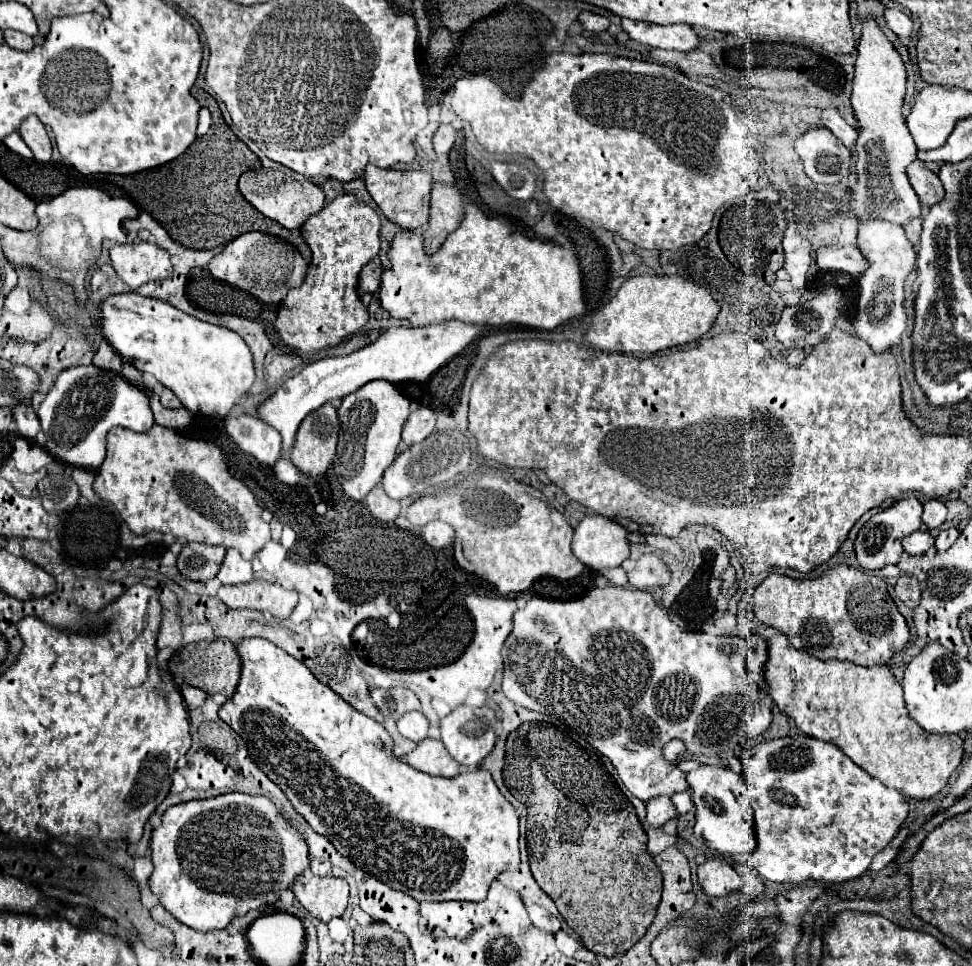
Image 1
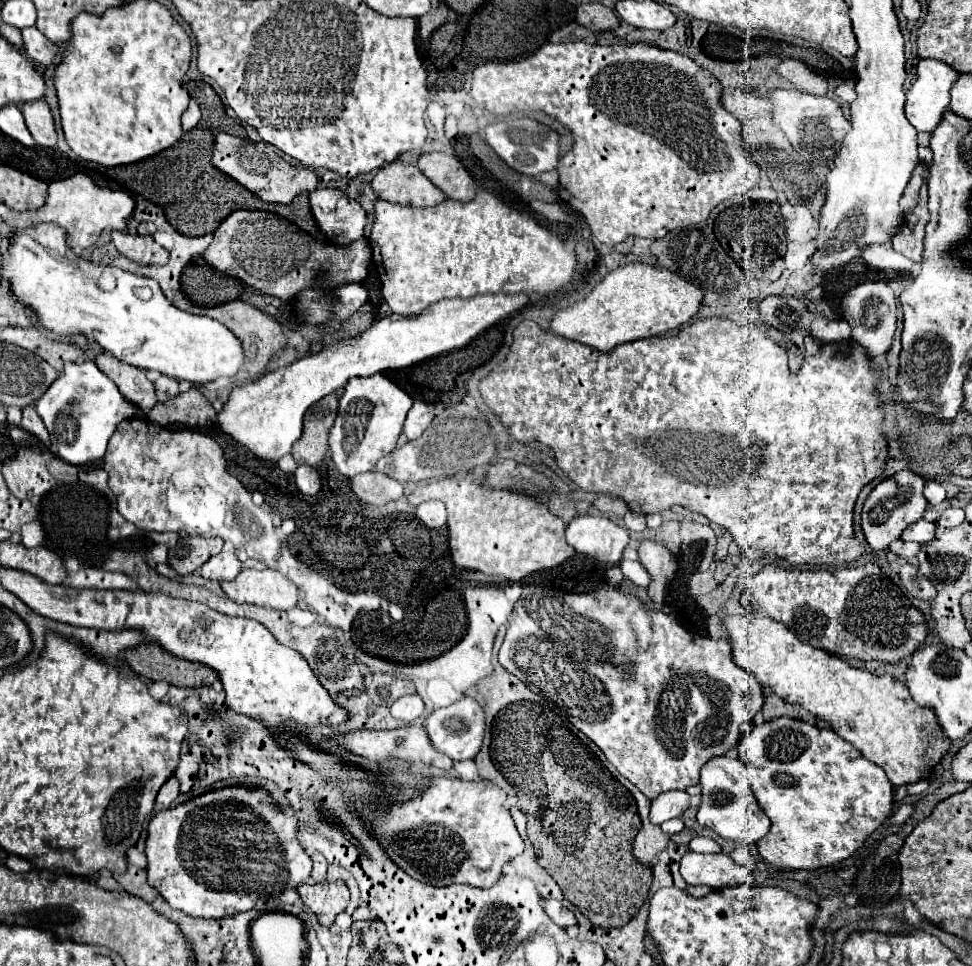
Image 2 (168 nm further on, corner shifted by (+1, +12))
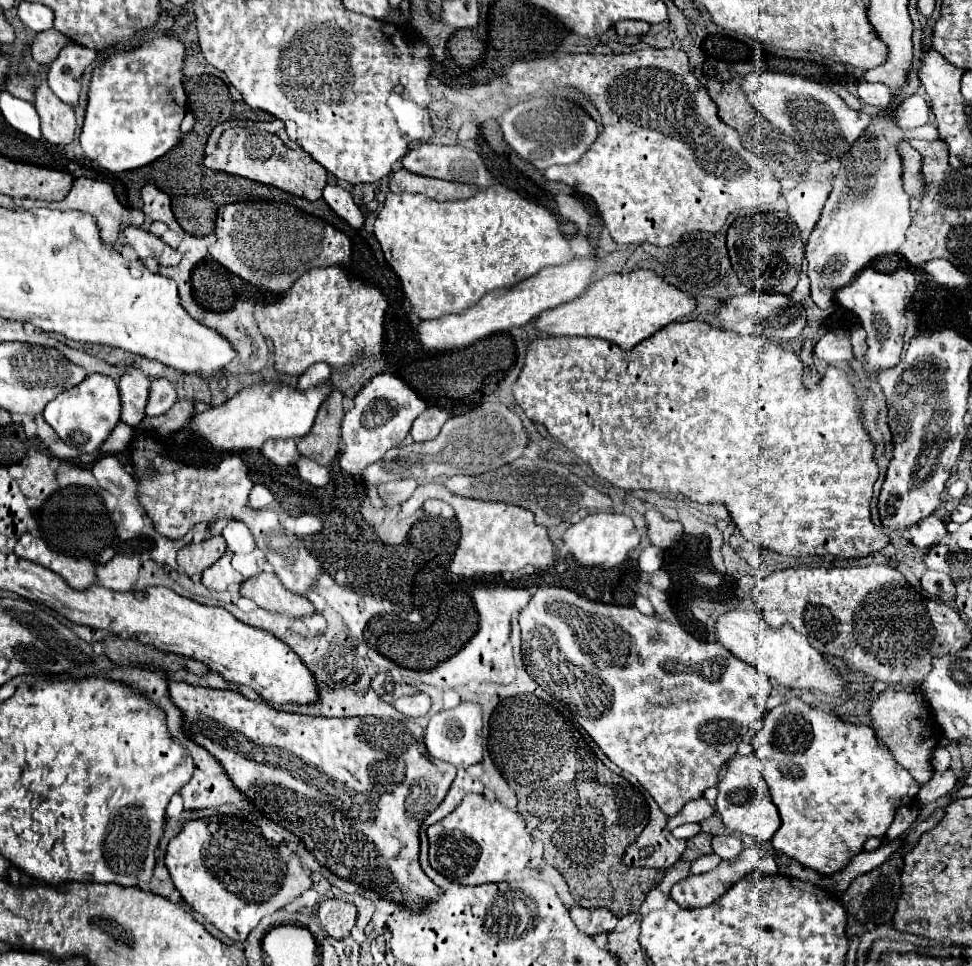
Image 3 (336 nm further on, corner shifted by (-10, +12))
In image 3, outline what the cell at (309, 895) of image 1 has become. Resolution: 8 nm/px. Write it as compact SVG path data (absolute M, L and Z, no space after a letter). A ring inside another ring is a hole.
M323 899L319 903L317 915L325 927L325 931L335 937L335 939L343 939L349 935L349 931L355 925L355 905L339 901L339 899Z

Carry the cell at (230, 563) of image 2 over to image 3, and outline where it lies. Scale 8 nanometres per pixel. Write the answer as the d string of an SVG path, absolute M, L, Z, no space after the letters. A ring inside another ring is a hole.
M223 555L217 563L213 563L209 569L203 571L201 581L209 589L225 591L225 589L229 589L233 585L239 585L243 581L243 577L231 567L231 555Z

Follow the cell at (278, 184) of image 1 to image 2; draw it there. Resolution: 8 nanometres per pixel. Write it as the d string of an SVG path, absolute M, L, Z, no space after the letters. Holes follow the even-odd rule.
M218 133L214 139L214 151L212 151L212 165L222 171L224 175L236 179L240 185L250 189L254 195L258 195L266 203L292 203L296 195L304 191L314 191L318 187L318 175L312 169L290 165L284 161L268 143L252 141L234 137L228 133Z

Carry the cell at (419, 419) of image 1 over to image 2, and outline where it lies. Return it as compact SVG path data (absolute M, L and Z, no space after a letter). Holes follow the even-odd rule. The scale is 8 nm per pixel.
M414 401L404 421L404 435L408 439L418 439L426 431L426 427L432 423L432 419L434 419L434 405L424 401Z

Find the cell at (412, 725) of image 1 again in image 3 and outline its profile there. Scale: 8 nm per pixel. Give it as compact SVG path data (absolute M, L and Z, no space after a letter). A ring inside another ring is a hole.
M417 693L417 695L411 695L411 697L401 697L401 699L395 701L395 709L409 719L423 717L431 709L431 699L425 693Z

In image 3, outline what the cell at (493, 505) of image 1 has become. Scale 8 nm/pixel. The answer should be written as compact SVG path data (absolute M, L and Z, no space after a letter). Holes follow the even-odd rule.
M441 483L421 485L415 493L415 501L421 505L425 499L443 499L457 513L461 537L449 567L455 575L473 577L483 573L505 573L513 569L523 569L525 565L533 565L537 569L549 569L555 565L557 549L549 539L547 529L535 523L535 515L531 511L509 503L461 497Z

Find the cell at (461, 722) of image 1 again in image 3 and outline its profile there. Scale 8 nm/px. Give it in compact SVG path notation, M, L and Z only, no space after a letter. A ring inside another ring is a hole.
M459 703L449 711L435 713L425 729L425 745L429 755L455 767L469 767L483 759L483 711L479 703Z

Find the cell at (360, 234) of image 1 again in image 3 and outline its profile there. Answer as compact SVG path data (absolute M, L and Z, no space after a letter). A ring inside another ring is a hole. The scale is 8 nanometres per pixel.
M327 185L323 189L323 199L327 201L327 205L343 219L347 221L353 229L363 229L365 225L365 215L361 213L361 209L355 205L353 197L341 189L339 185Z

